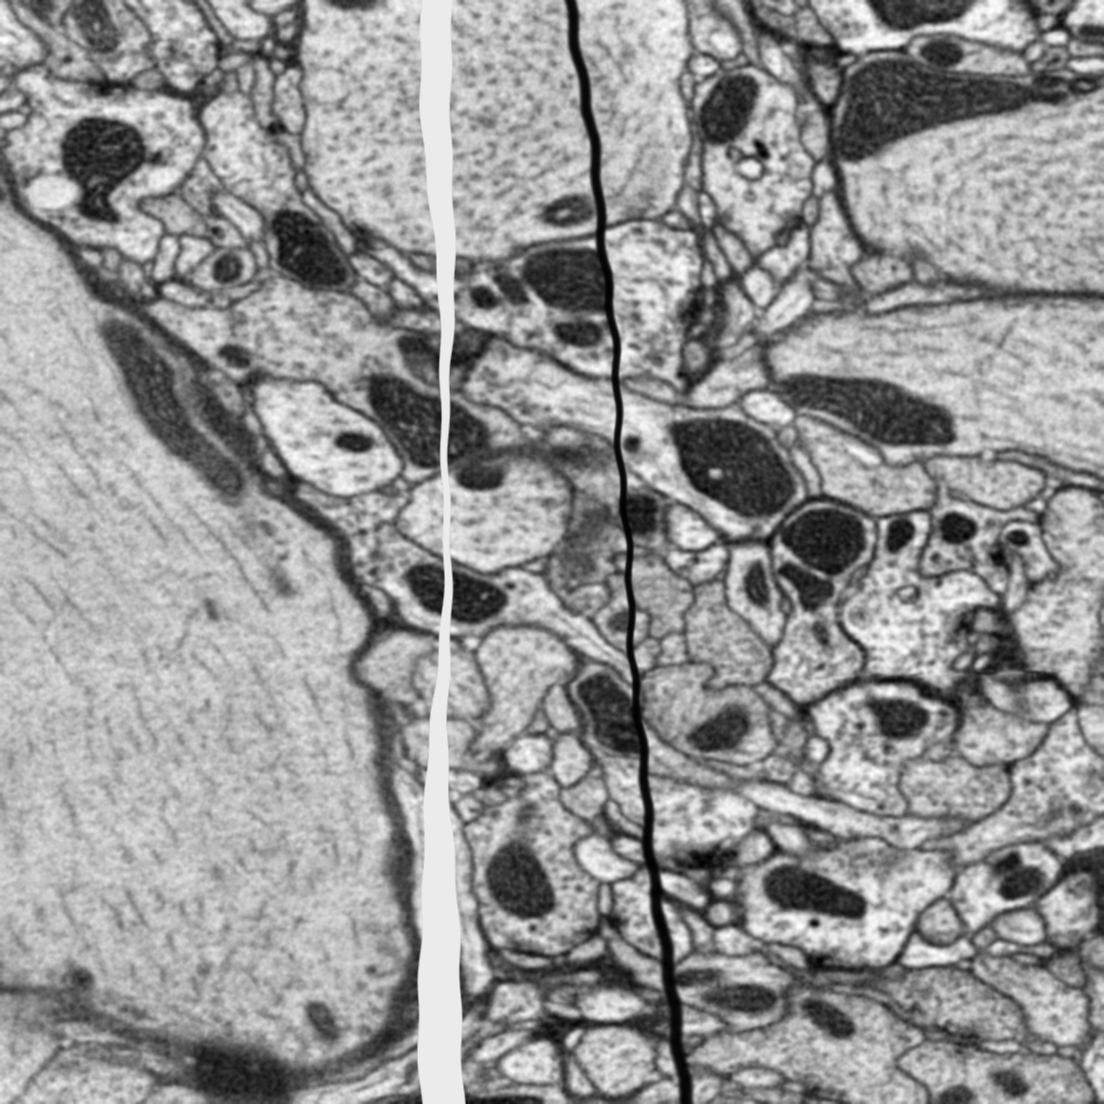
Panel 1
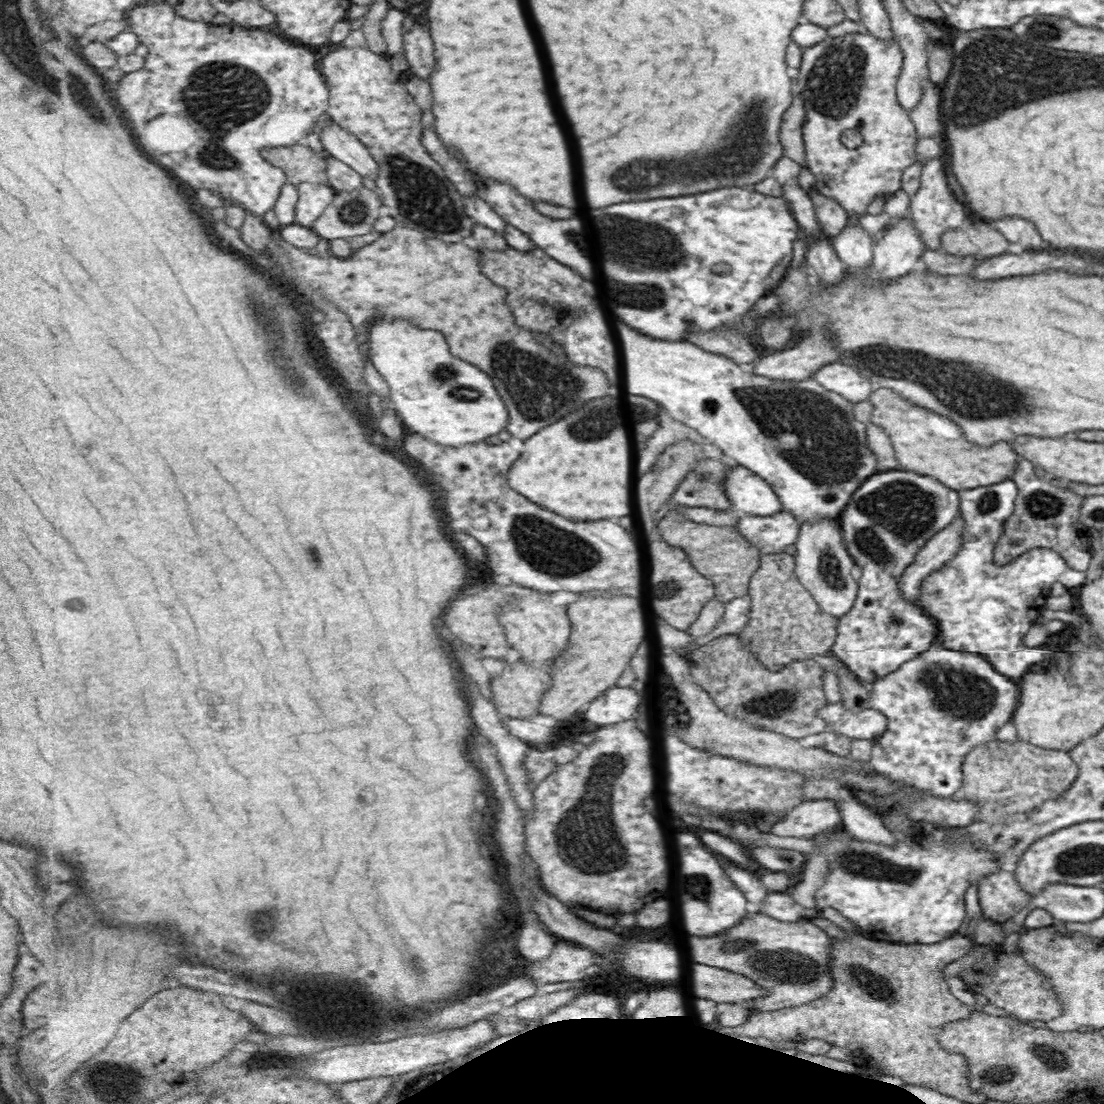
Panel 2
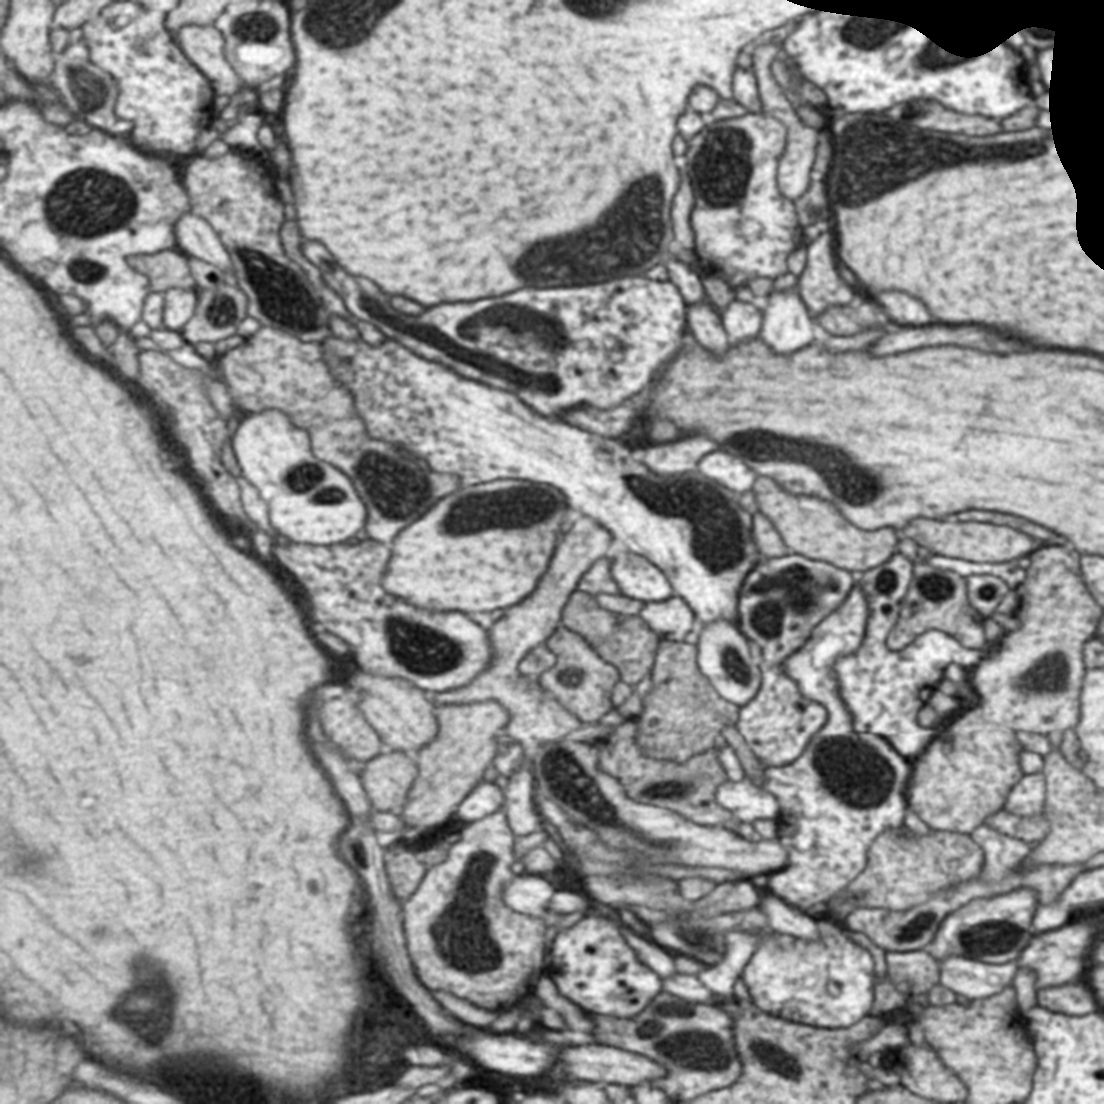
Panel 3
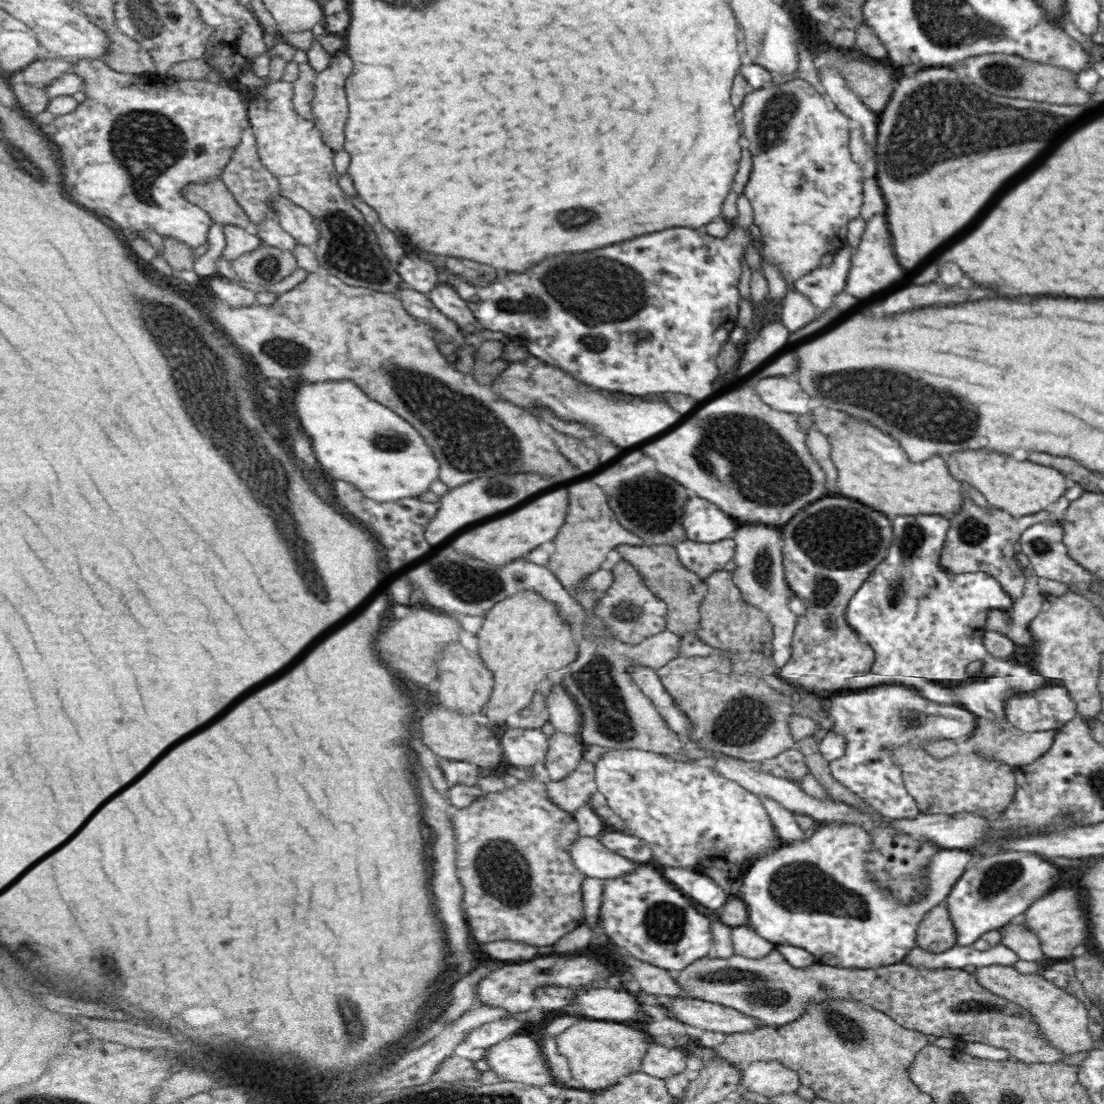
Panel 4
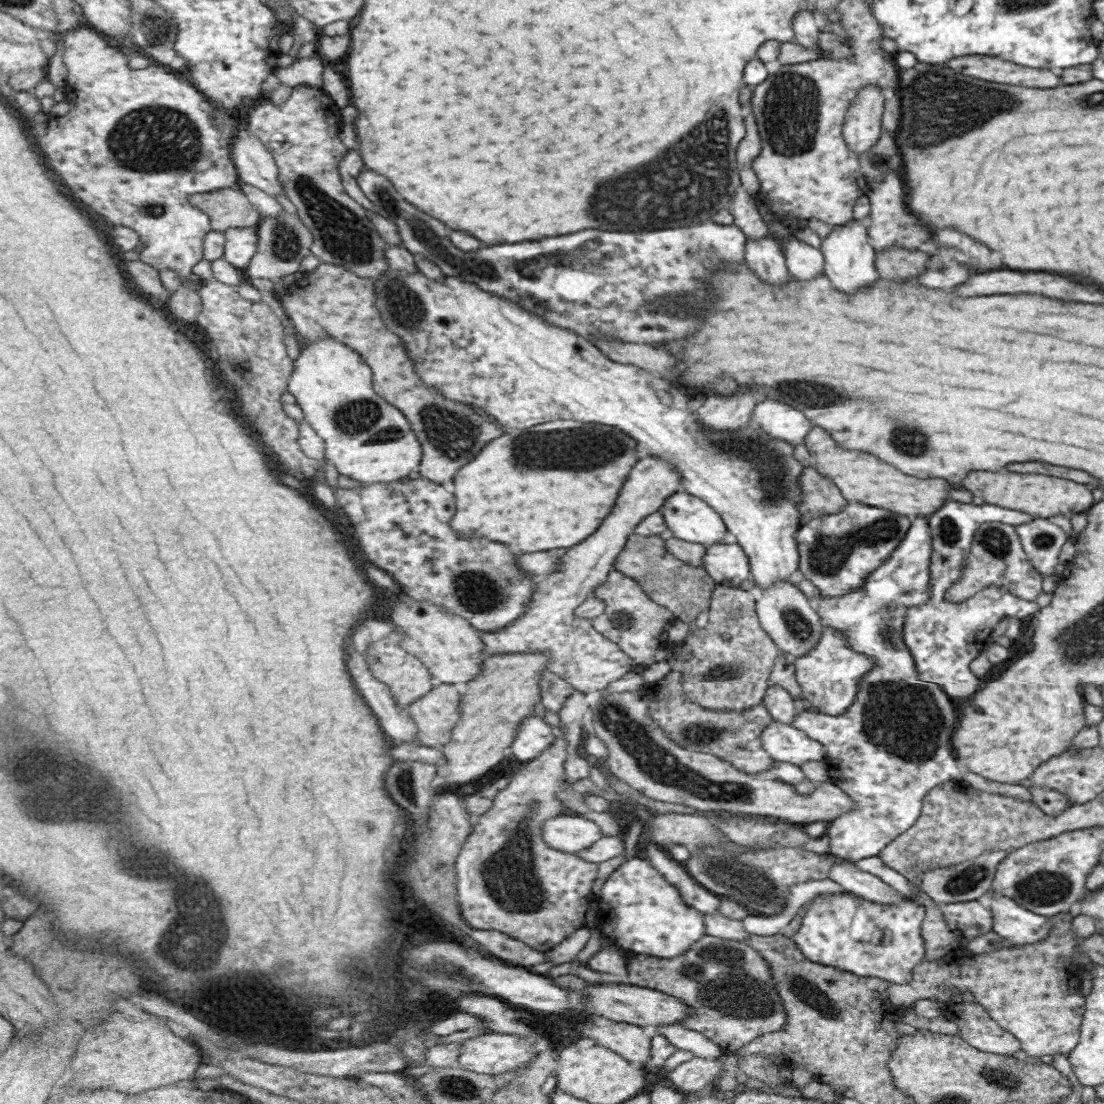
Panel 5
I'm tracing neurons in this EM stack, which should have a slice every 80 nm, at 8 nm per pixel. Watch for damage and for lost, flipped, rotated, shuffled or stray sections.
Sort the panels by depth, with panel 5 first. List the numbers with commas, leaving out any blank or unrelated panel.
5, 3, 2, 1, 4

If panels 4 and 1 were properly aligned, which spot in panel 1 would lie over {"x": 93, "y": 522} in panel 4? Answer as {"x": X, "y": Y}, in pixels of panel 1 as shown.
{"x": 47, "y": 530}

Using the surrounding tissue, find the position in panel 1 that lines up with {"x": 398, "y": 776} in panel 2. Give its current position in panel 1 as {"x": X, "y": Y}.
{"x": 305, "y": 825}

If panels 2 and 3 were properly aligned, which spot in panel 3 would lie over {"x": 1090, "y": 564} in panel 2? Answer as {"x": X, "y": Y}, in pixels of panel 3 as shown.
{"x": 980, "y": 644}

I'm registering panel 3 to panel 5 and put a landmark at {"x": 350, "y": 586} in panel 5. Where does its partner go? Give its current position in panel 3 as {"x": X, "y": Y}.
{"x": 296, "y": 647}

